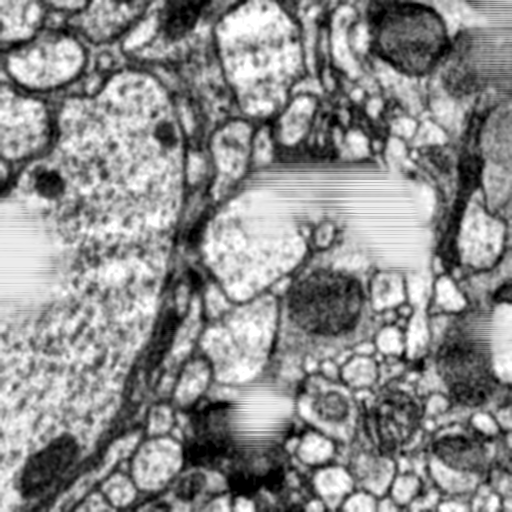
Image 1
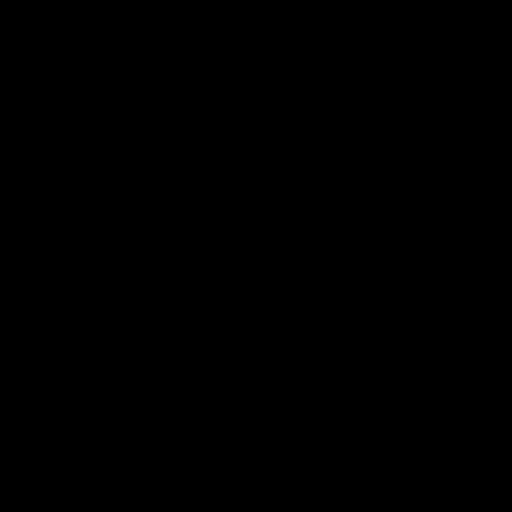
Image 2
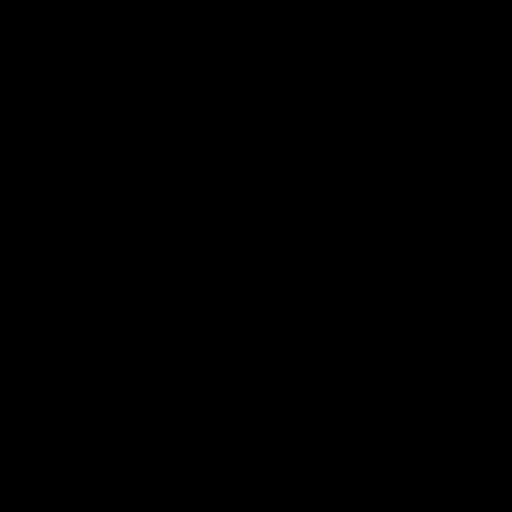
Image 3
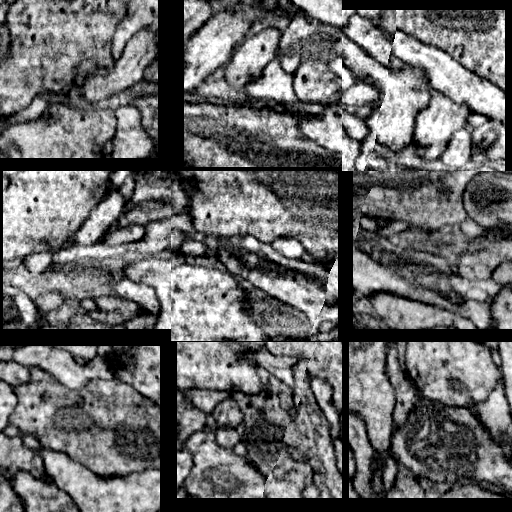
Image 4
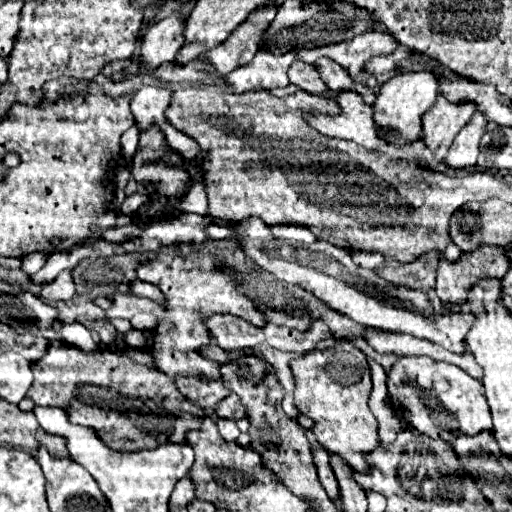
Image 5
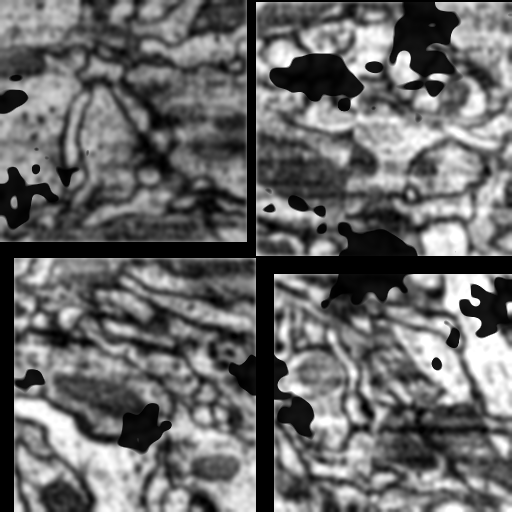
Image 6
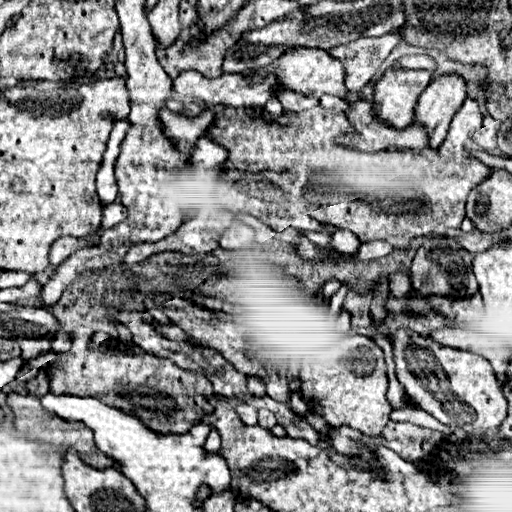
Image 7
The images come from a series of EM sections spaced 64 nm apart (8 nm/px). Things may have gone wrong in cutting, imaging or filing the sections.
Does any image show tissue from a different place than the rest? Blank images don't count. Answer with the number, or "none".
1

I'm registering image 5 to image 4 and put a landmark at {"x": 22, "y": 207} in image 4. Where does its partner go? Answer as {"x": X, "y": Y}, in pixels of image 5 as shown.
{"x": 24, "y": 201}

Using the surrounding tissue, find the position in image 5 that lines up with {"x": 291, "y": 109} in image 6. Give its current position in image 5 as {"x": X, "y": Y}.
{"x": 334, "y": 121}

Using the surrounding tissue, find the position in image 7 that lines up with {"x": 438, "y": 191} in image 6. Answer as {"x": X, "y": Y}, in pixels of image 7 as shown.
{"x": 495, "y": 230}

